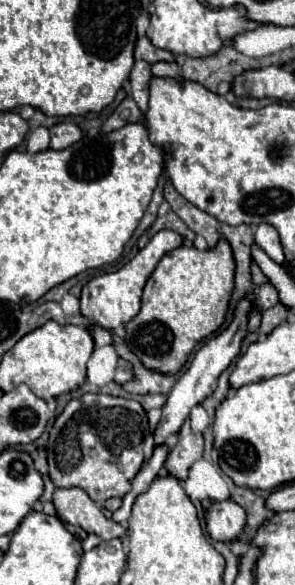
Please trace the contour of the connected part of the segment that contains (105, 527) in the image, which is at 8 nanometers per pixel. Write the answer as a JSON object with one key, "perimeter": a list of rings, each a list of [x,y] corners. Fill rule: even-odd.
{"perimeter":[[[56,488],[52,502],[62,520],[80,526],[86,532],[94,532],[102,540],[120,538],[126,534],[126,528],[114,520],[108,520],[102,514],[102,508],[80,488]]]}

